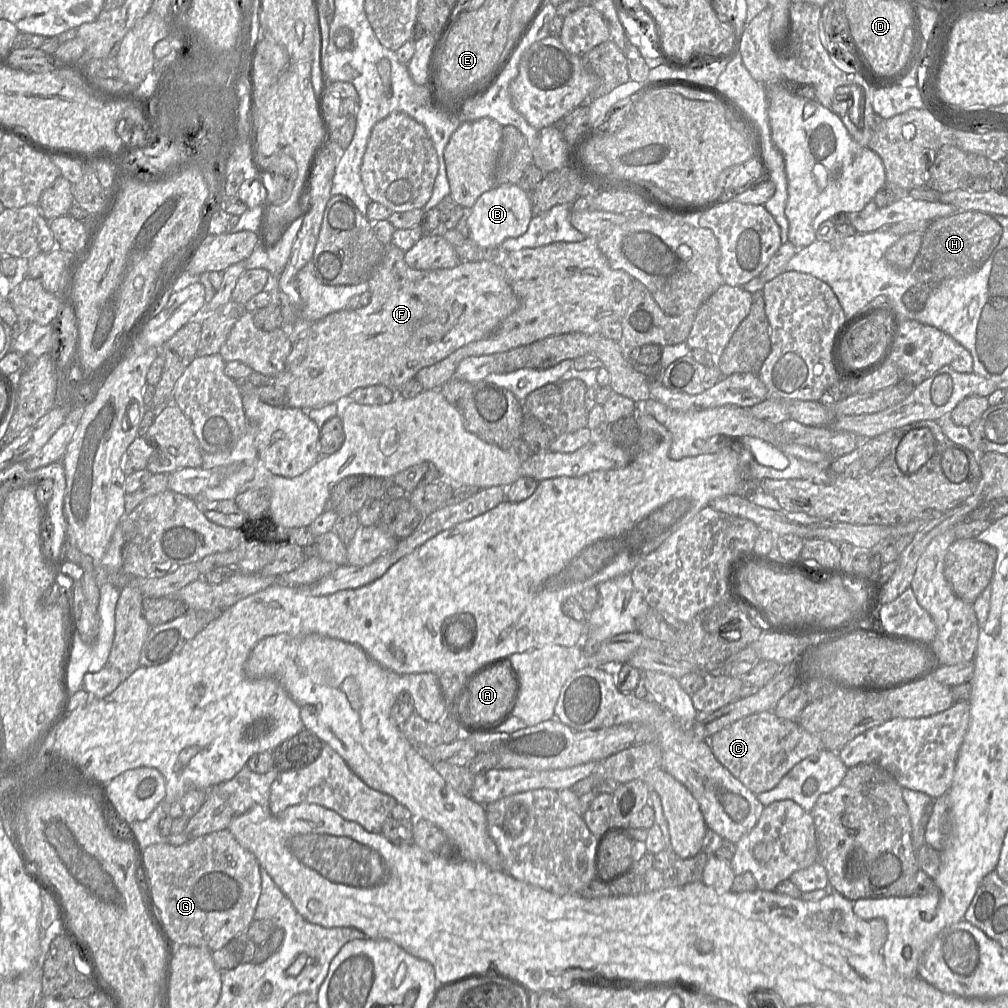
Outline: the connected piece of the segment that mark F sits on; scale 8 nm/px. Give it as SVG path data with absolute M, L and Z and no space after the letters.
M394 245L387 246L385 255L375 273L368 280L368 284L371 292L371 301L367 306L353 310L343 309L331 313L312 323L307 330L299 334L299 339L293 343L291 352L286 359L285 368L283 372L274 378L273 384L276 389L284 391L288 406L301 408L306 411L322 408L331 403L342 403L348 399L351 392L355 389L372 385L384 385L391 388L396 392L397 396L397 391L400 387L408 380L414 378L419 370L443 360L455 350L470 342L485 338L520 305L520 301L514 293L505 271L498 261L460 261L453 268L417 270L407 265L405 262L405 252Z

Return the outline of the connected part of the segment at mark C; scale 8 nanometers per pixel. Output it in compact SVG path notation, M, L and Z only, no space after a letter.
M764 711L741 718L709 738L715 758L755 795L773 789L800 761L823 749L820 735L804 730L795 720L779 718L774 711Z

